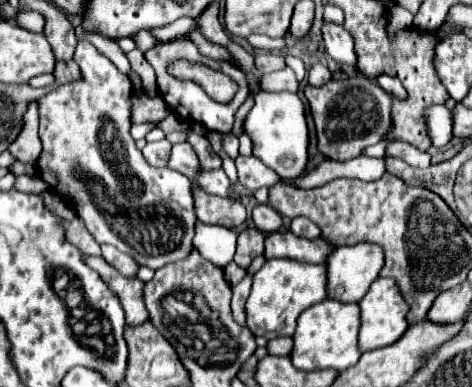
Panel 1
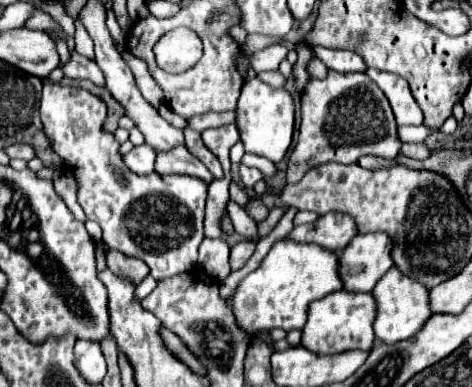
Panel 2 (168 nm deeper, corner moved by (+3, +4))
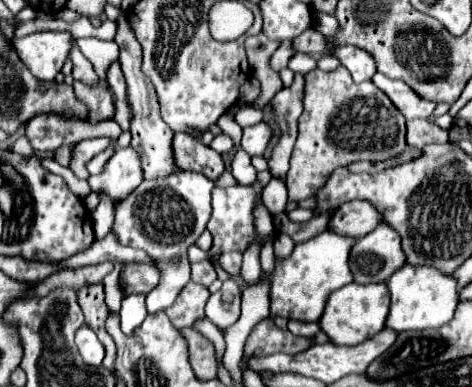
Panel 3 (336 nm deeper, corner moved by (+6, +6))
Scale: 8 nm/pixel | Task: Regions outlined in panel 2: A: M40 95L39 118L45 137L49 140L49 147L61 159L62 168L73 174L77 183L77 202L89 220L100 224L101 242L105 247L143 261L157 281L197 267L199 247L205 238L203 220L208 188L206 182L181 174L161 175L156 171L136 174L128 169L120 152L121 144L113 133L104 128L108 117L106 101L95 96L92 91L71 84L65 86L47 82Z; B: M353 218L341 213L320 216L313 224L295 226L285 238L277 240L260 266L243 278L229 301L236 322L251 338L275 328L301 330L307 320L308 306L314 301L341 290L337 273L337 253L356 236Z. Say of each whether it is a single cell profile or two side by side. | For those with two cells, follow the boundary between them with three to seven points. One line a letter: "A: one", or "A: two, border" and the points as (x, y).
A: one
B: two, border (286, 239), (302, 243), (316, 243), (336, 253)

